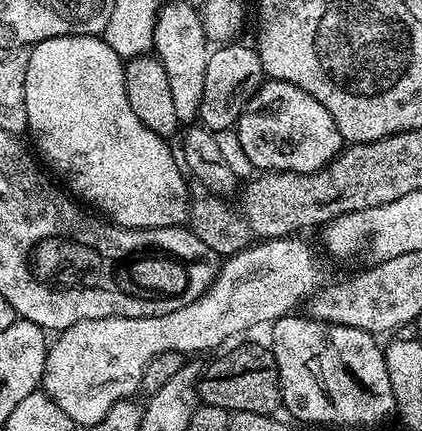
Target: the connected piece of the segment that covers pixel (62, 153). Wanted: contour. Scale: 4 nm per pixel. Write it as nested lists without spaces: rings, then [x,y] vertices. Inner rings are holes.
[[[67,35],[43,39],[32,46],[29,49],[25,90],[28,132],[33,133],[36,152],[39,157],[41,152],[40,160],[57,172],[56,180],[78,202],[102,209],[106,213],[102,214],[112,224],[123,229],[158,229],[186,224],[191,200],[190,182],[174,150],[173,153],[169,150],[170,142],[155,135],[151,127],[143,127],[143,123],[139,123],[139,115],[131,111],[125,90],[123,58],[111,51],[109,44],[100,36]]]

